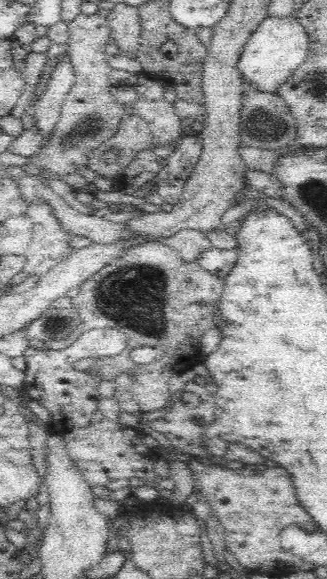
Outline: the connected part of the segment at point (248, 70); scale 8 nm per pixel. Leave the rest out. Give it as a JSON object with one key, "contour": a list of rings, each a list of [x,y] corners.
{"contour":[[[267,16],[251,34],[237,62],[237,70],[243,83],[253,86],[260,93],[278,95],[279,87],[289,83],[289,78],[305,63],[308,43],[304,26],[294,16]]]}

